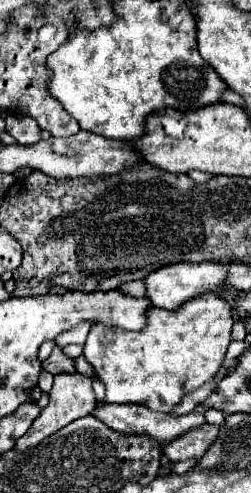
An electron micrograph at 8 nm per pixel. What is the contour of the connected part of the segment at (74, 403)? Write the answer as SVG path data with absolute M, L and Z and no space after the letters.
M62 372L62 374L56 374L54 376L54 386L48 394L48 406L40 412L40 416L32 422L30 430L16 440L16 448L30 448L34 444L38 444L40 440L44 440L46 436L58 432L62 426L78 420L78 418L84 418L88 416L92 410L94 410L94 404L96 404L96 398L94 398L94 392L92 392L92 378L80 374L80 372Z

